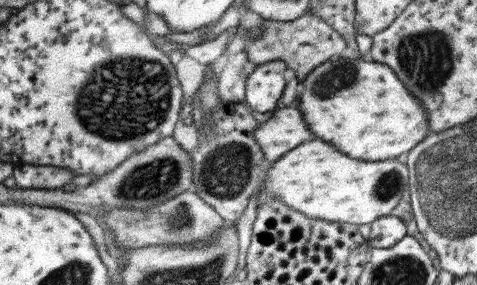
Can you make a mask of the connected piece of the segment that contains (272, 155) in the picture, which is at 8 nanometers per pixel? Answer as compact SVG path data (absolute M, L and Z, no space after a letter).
M280 106L274 111L274 116L260 123L254 132L256 141L260 143L267 165L274 164L286 152L294 150L302 142L314 139L308 123L302 117L298 106Z

